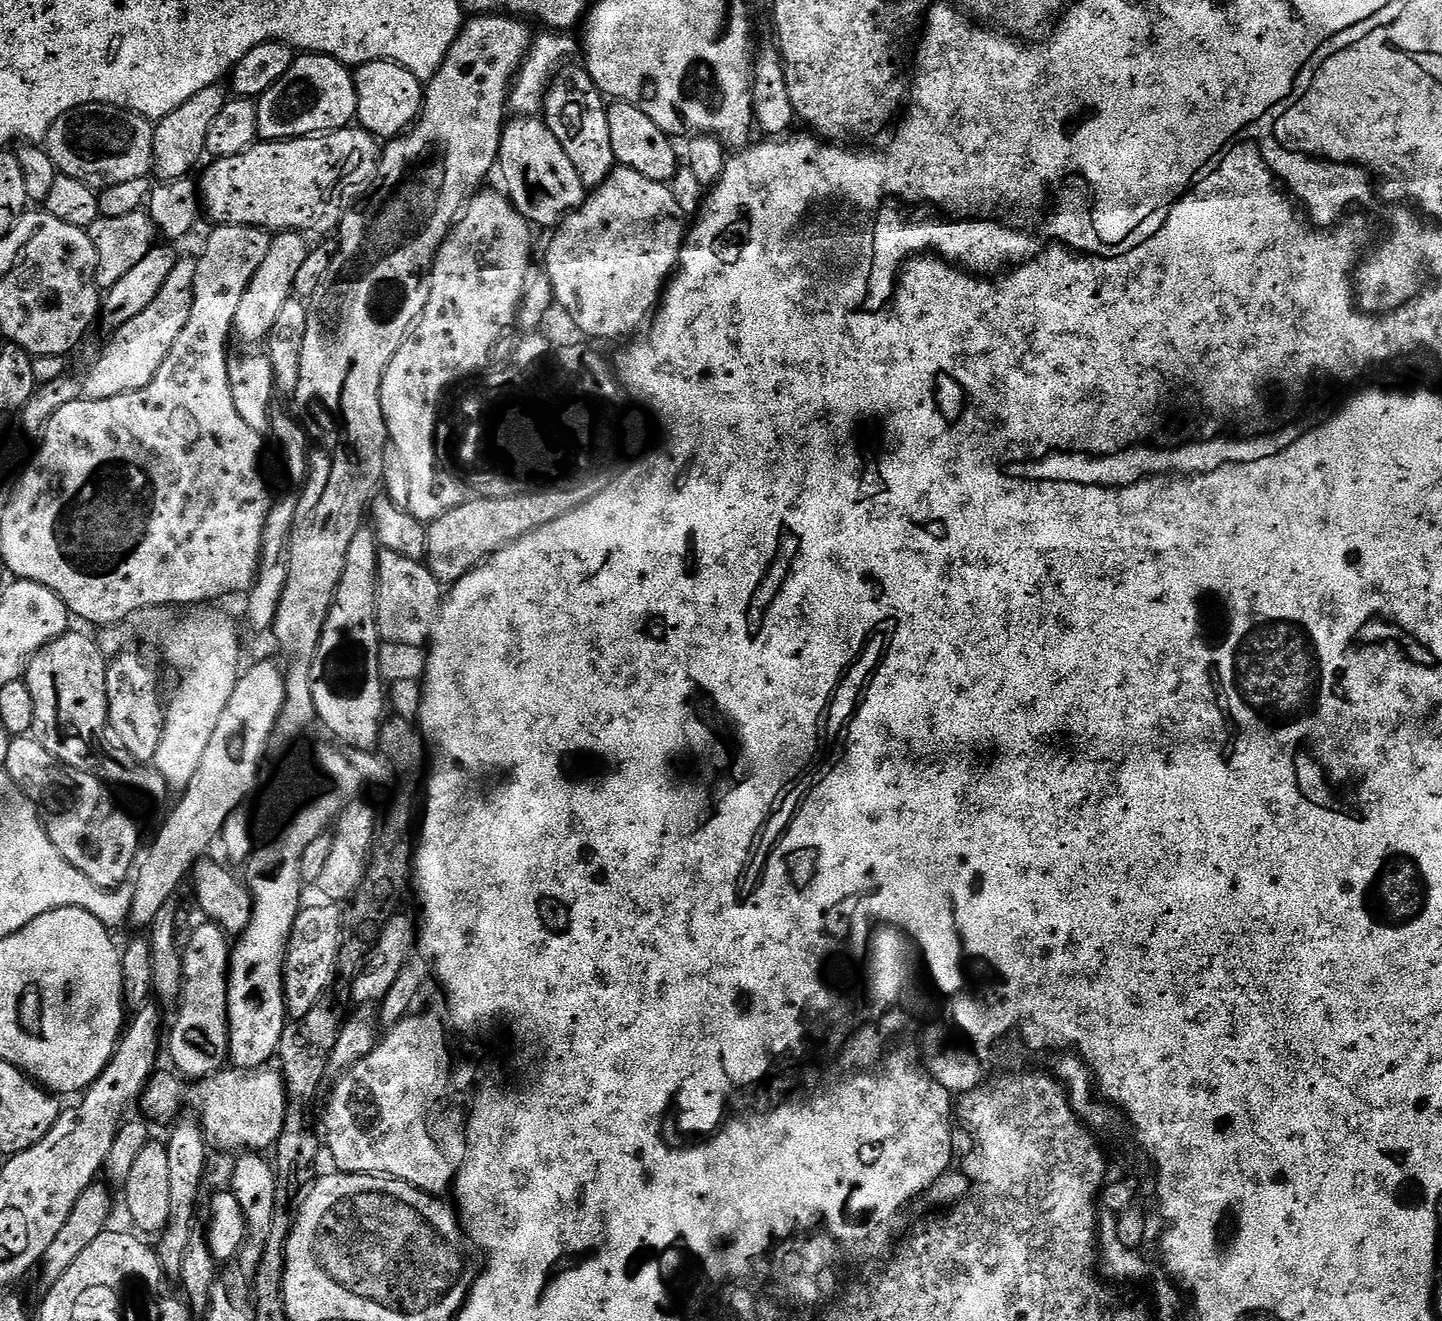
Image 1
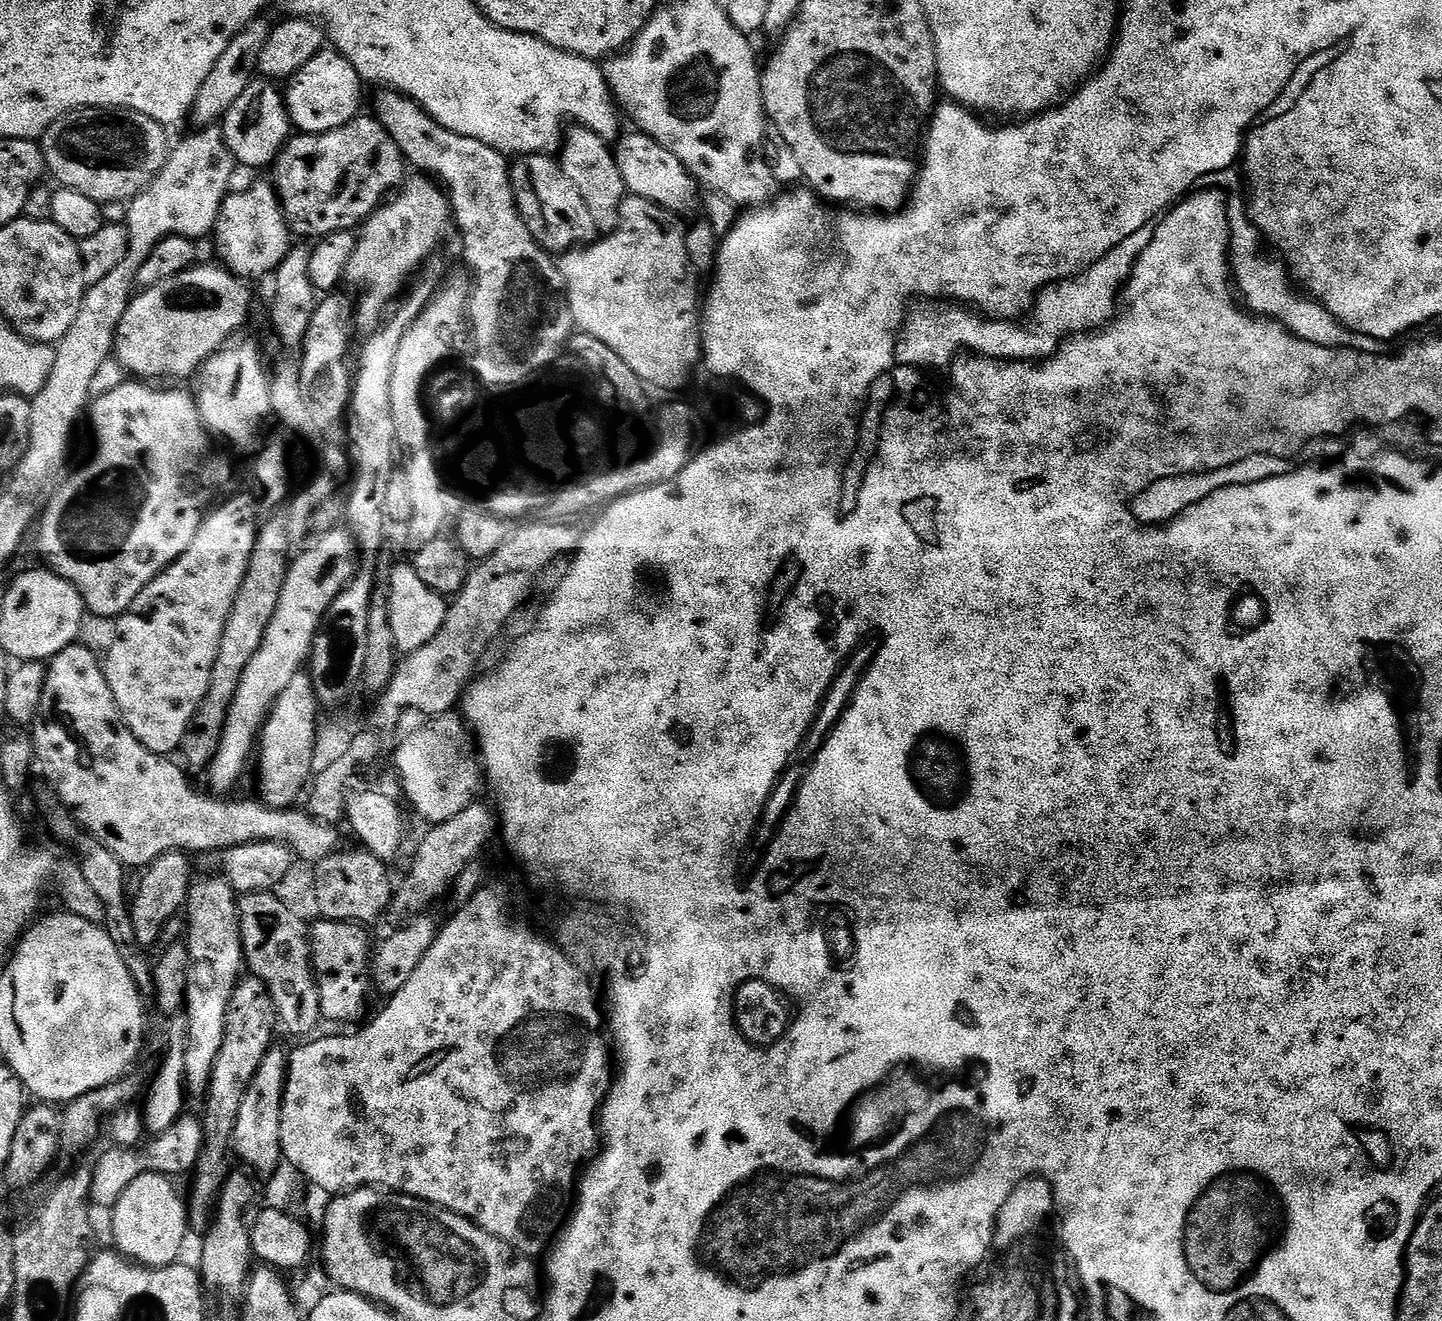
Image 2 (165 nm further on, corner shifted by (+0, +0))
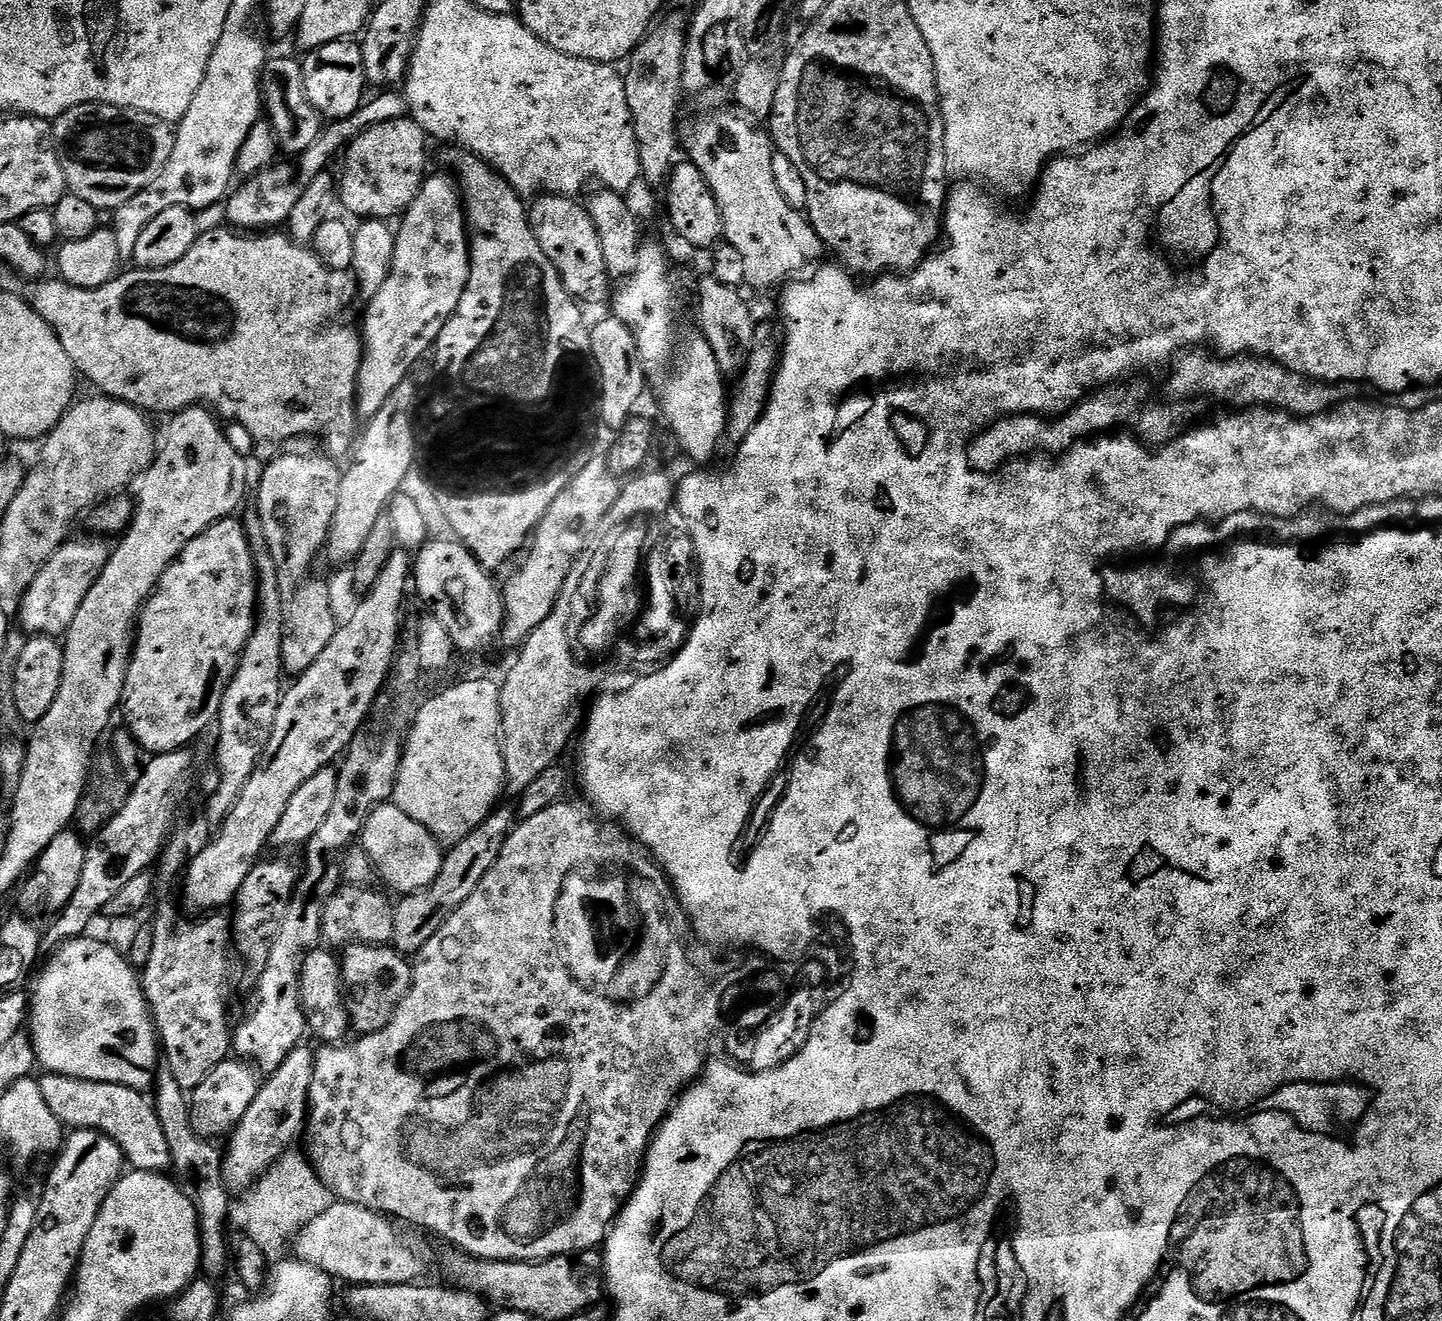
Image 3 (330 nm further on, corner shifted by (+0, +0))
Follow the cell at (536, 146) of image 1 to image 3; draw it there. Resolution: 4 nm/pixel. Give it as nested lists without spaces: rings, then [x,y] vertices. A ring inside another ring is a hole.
[[[541,195],[533,203],[537,204],[531,205],[530,219],[532,233],[538,238],[546,258],[554,262],[565,290],[577,301],[585,302],[584,300],[596,300],[599,296],[607,297],[610,277],[606,254],[602,254],[598,230],[590,218],[587,207],[583,203],[579,204],[580,202],[571,196]]]

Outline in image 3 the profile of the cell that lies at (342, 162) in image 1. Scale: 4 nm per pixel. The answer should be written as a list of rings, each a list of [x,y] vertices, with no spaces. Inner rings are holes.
[[[411,118],[382,122],[366,129],[348,145],[342,156],[342,204],[359,218],[388,222],[391,216],[403,217],[420,193],[429,171],[428,144],[428,133],[417,120]]]

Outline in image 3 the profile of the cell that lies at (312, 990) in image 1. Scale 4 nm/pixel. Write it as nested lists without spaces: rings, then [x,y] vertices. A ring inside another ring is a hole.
[[[349,944],[343,949],[340,960],[340,974],[348,1015],[353,1029],[360,1036],[369,1036],[382,1030],[394,1018],[402,998],[412,985],[413,965],[409,957],[383,944]]]

